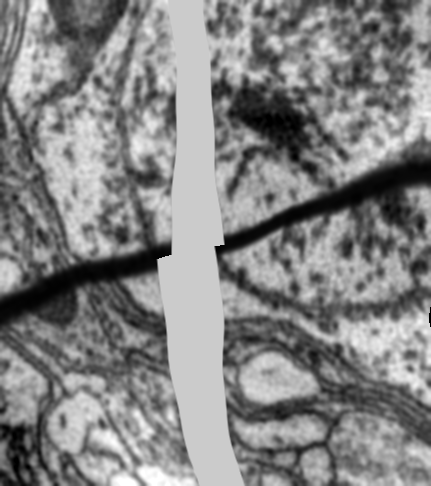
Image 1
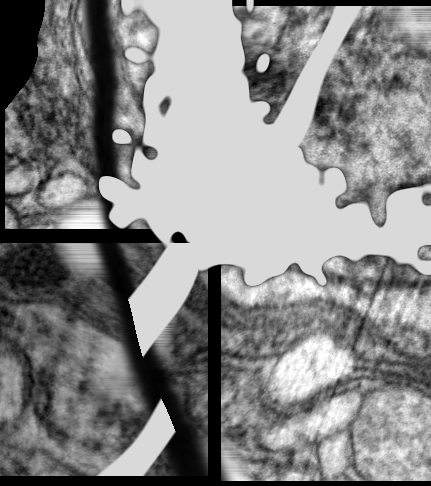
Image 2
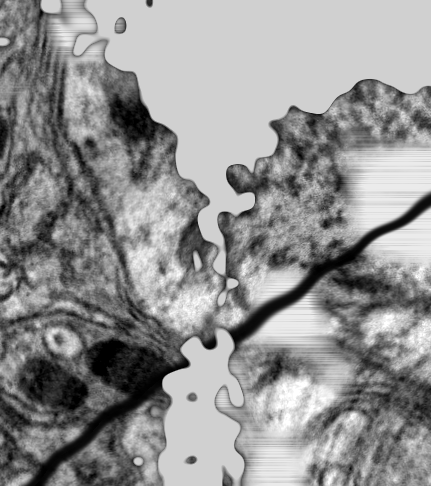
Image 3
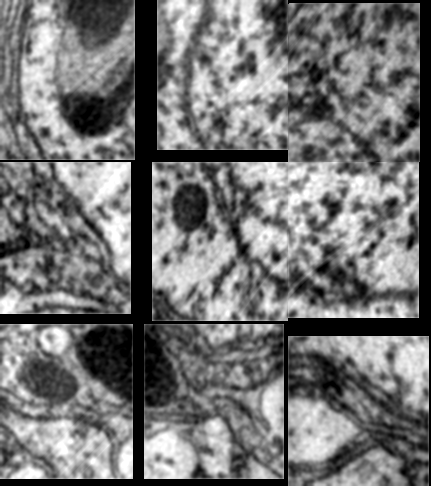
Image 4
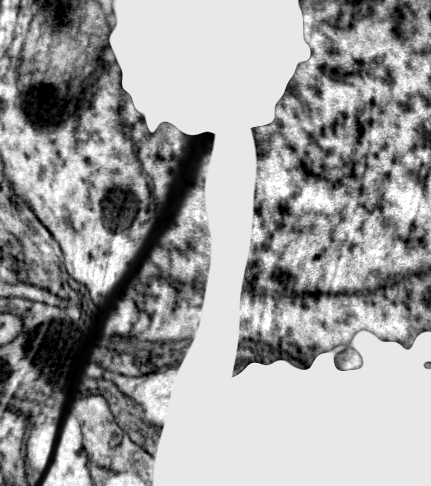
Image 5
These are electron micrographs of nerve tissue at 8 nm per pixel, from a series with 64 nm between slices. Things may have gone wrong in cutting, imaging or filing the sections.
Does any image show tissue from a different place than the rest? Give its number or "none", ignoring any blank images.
none

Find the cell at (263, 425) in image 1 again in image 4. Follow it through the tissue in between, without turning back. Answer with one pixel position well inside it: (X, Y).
(379, 478)

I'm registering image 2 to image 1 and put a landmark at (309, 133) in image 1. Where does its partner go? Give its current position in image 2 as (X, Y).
(343, 98)

